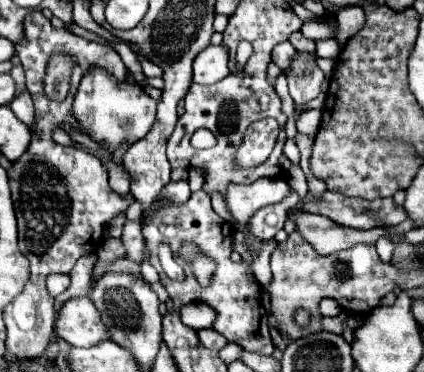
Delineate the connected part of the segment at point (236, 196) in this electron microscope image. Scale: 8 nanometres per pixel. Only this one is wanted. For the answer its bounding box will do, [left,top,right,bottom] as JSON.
[226,178,290,232]

